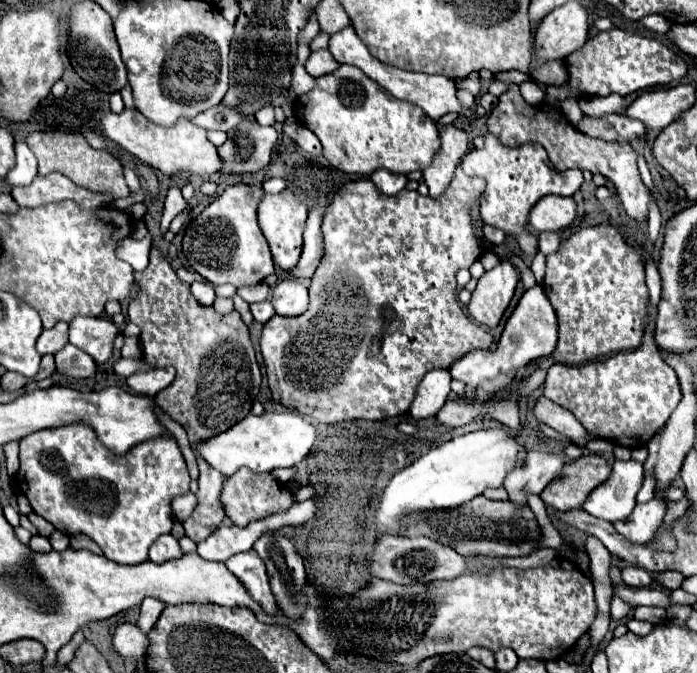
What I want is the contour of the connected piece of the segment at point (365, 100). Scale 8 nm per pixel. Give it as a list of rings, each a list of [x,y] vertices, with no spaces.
[[[341,64],[333,74],[325,74],[321,78],[317,78],[315,88],[311,92],[303,94],[299,98],[299,102],[295,104],[295,116],[299,118],[301,124],[305,124],[321,140],[323,156],[337,170],[347,172],[347,174],[369,176],[379,168],[385,168],[385,170],[397,172],[397,174],[425,170],[441,146],[435,122],[429,116],[425,116],[425,112],[421,108],[393,98],[387,90],[383,90],[377,82],[373,82],[369,76],[365,76],[355,66]]]

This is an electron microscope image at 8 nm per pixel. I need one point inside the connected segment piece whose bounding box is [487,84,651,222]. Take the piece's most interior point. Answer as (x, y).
(513, 121)

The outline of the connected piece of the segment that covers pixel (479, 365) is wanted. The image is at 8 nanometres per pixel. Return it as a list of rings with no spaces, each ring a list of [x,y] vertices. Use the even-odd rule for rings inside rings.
[[[533,286],[521,296],[517,308],[513,310],[511,318],[507,320],[503,336],[499,338],[497,350],[493,350],[493,352],[473,350],[473,352],[465,354],[461,360],[457,360],[449,368],[449,372],[455,380],[461,380],[467,386],[475,386],[475,388],[483,388],[491,394],[499,394],[513,386],[513,380],[515,380],[515,374],[519,368],[523,368],[525,364],[529,364],[535,358],[549,356],[555,350],[555,344],[557,344],[555,310],[549,304],[543,288]]]

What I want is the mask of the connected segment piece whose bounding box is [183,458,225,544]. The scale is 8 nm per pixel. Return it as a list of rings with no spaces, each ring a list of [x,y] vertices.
[[[203,458],[199,460],[199,490],[197,490],[197,508],[195,512],[183,522],[185,534],[199,544],[205,540],[215,528],[221,526],[221,520],[225,518],[219,494],[225,482],[225,476],[217,470],[213,470]]]

